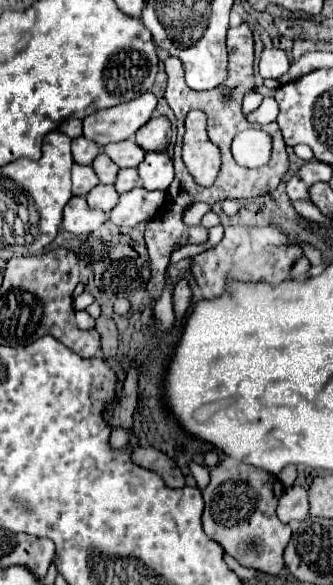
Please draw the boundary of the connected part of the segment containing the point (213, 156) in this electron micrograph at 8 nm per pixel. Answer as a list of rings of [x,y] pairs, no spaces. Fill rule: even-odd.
[[[190,111],[186,117],[186,133],[182,143],[182,159],[188,173],[200,187],[214,185],[220,171],[220,151],[208,139],[206,113]]]

